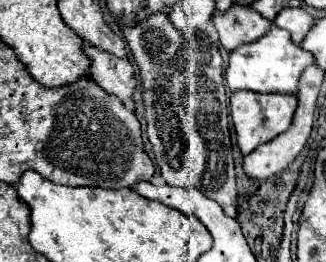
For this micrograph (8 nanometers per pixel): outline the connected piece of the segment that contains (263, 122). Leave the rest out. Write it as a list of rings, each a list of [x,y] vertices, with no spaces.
[[[234,91],[230,97],[230,111],[234,109],[234,125],[238,135],[238,147],[242,155],[252,153],[258,145],[268,143],[276,135],[284,133],[294,117],[296,111],[296,97],[294,95],[256,95],[252,91]]]

